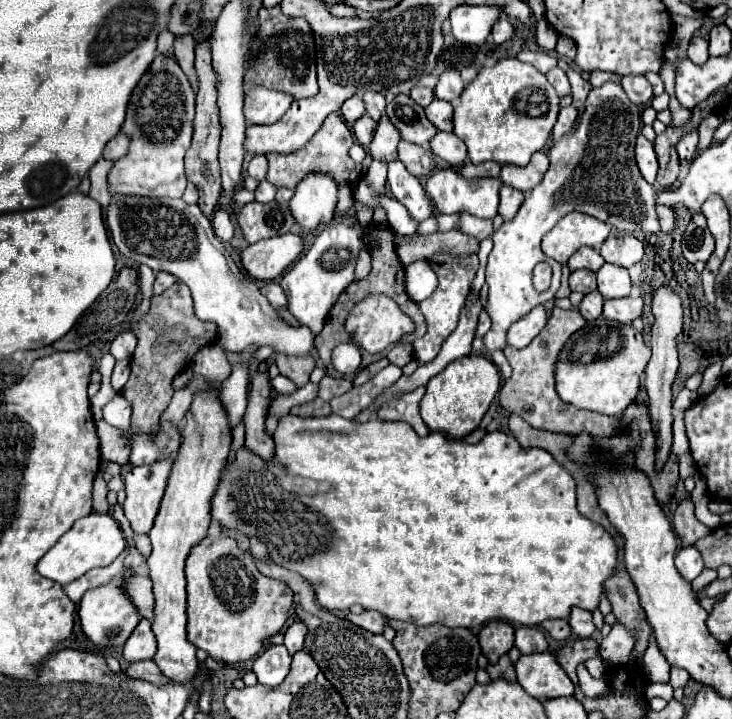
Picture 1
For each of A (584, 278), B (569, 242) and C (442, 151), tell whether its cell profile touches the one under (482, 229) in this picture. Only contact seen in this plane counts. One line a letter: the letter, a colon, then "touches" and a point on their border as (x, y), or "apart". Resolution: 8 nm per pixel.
A: apart
B: apart
C: apart

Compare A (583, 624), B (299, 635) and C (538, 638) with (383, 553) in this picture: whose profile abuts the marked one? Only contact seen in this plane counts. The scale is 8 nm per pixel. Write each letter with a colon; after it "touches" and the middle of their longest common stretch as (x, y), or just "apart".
A: touches (578, 607)
B: apart
C: touches (526, 626)

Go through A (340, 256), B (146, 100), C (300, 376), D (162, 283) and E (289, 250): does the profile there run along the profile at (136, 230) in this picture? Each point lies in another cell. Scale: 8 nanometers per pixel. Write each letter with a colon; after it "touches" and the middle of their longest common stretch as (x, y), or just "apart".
A: touches (309, 328)
B: touches (147, 196)
C: touches (293, 355)
D: touches (168, 273)
E: touches (251, 277)

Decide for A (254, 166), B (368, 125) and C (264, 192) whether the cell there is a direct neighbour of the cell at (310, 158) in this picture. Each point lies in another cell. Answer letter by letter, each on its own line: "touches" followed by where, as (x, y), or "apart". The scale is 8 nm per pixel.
A: touches (267, 168)
B: touches (352, 133)
C: touches (271, 183)

